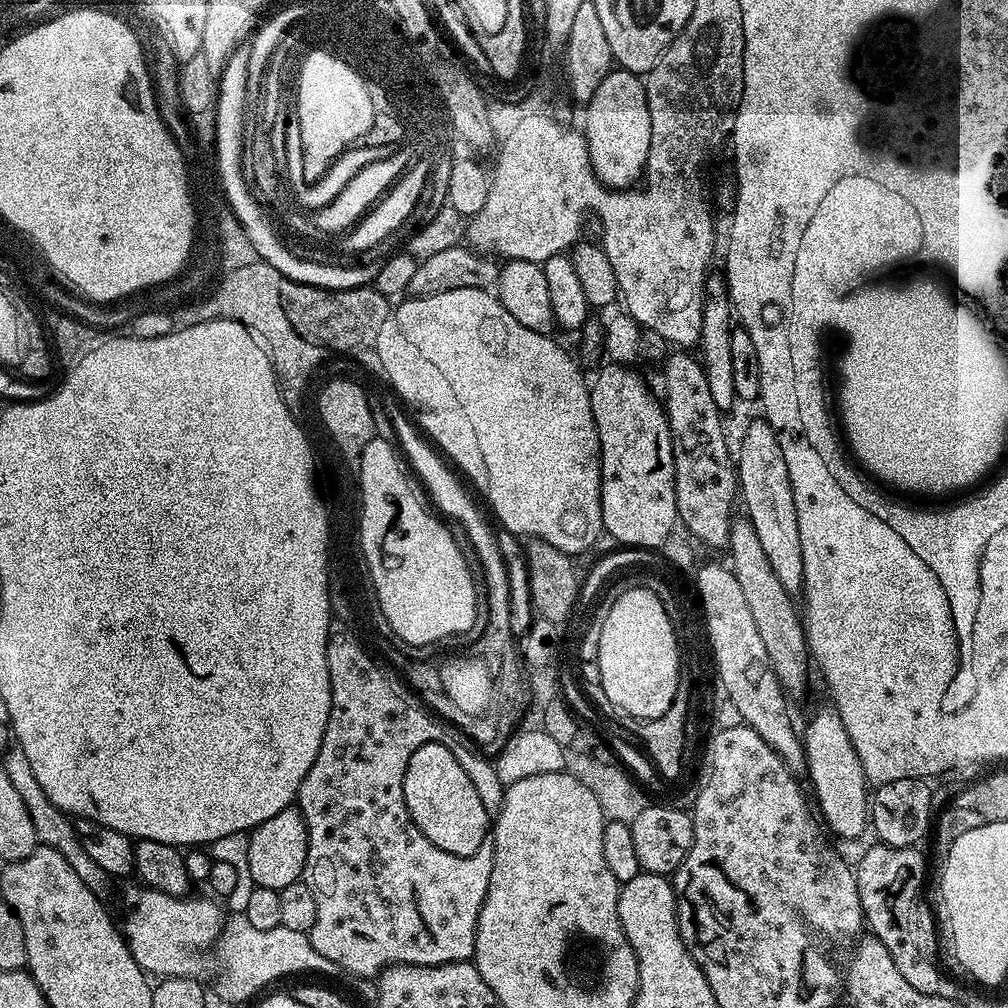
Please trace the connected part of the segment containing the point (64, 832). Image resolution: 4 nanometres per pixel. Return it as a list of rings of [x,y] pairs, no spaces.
[[[12,746],[3,753],[3,756],[2,766],[6,770],[6,774],[10,774],[10,783],[18,790],[22,802],[26,802],[26,810],[30,810],[30,822],[34,822],[37,845],[50,850],[58,850],[58,854],[62,854],[62,858],[66,858],[66,862],[70,862],[70,866],[74,866],[74,874],[78,874],[78,878],[82,878],[82,882],[86,882],[86,886],[91,892],[103,893],[106,873],[96,865],[94,858],[90,858],[90,854],[86,854],[86,850],[80,845],[73,821],[59,808],[55,808],[46,798],[42,786],[38,786],[38,778],[34,778],[34,772],[30,770],[30,762],[27,761],[24,751],[18,746]]]

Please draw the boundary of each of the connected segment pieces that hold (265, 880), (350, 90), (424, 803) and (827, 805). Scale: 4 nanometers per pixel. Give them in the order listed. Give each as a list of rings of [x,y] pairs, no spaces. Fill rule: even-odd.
[[[289,806],[284,808],[278,814],[274,814],[274,818],[266,818],[266,822],[262,822],[258,827],[252,829],[248,841],[250,842],[250,848],[248,850],[248,870],[246,873],[247,879],[250,878],[251,882],[257,888],[275,888],[277,890],[290,886],[296,880],[301,879],[305,875],[306,865],[308,862],[308,827],[304,822],[304,815],[300,813],[299,807]]]
[[[314,55],[308,63],[305,64],[304,74],[295,81],[296,86],[296,105],[294,105],[294,111],[298,122],[300,123],[300,129],[302,130],[302,178],[304,184],[310,186],[315,180],[320,180],[328,171],[332,168],[332,163],[343,154],[344,151],[351,149],[356,139],[362,137],[362,134],[370,128],[371,120],[374,118],[374,110],[367,104],[366,98],[361,97],[361,90],[359,89],[360,80],[356,79],[356,76],[352,75],[352,72],[348,68],[344,68],[343,64],[336,63],[336,60],[329,59],[326,55]]]
[[[455,735],[420,742],[406,758],[406,798],[410,814],[430,840],[438,846],[449,844],[451,848],[468,851],[482,846],[489,839],[494,816],[490,810],[482,810],[476,800],[478,796],[474,790],[478,792],[478,786],[456,752],[460,744]]]
[[[835,707],[820,708],[808,720],[804,732],[802,728],[802,743],[804,745],[804,763],[806,765],[806,777],[812,783],[812,792],[816,795],[815,807],[820,807],[819,815],[824,815],[823,823],[828,823],[827,831],[841,836],[844,840],[856,840],[863,834],[864,828],[870,824],[870,784],[864,779],[862,759],[858,756],[852,745],[852,739],[846,734],[846,728],[842,726],[842,720],[836,713]]]

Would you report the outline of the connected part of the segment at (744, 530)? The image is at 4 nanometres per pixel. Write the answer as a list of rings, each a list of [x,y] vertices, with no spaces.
[[[736,518],[730,523],[730,534],[726,545],[726,553],[732,561],[730,567],[734,578],[738,580],[738,587],[742,590],[743,597],[746,598],[746,607],[750,610],[751,617],[754,618],[754,627],[758,630],[759,637],[762,638],[762,646],[766,648],[766,659],[772,668],[777,681],[789,697],[800,696],[804,692],[804,687],[808,684],[807,668],[810,668],[810,657],[808,646],[804,642],[804,630],[798,610],[792,606],[790,594],[778,582],[777,575],[770,570],[770,564],[766,562],[766,556],[762,551],[762,546],[758,543],[758,536],[754,534],[754,526],[746,518]]]

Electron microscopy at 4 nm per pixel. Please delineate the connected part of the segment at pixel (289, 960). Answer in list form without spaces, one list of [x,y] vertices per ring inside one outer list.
[[[236,914],[236,917],[229,919],[225,923],[220,939],[214,945],[214,953],[220,959],[220,964],[224,967],[224,977],[220,980],[220,996],[224,1000],[248,1000],[259,988],[264,988],[267,984],[272,984],[275,980],[280,980],[283,976],[288,976],[291,972],[328,972],[333,971],[334,965],[329,960],[322,958],[314,950],[314,946],[309,942],[305,933],[298,930],[286,930],[278,927],[274,930],[258,930],[246,922],[243,914]]]

